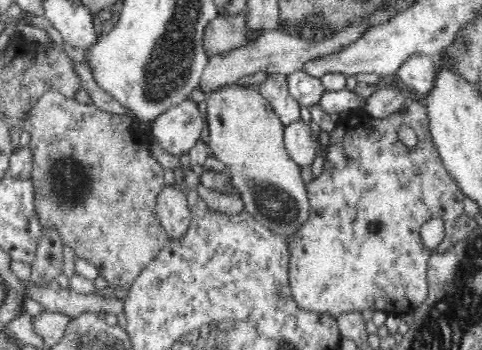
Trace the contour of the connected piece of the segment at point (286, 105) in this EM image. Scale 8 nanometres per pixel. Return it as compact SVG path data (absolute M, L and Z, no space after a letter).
M285 74L268 75L267 79L261 84L260 92L269 100L283 126L287 126L293 120L299 120L301 107L289 93Z

